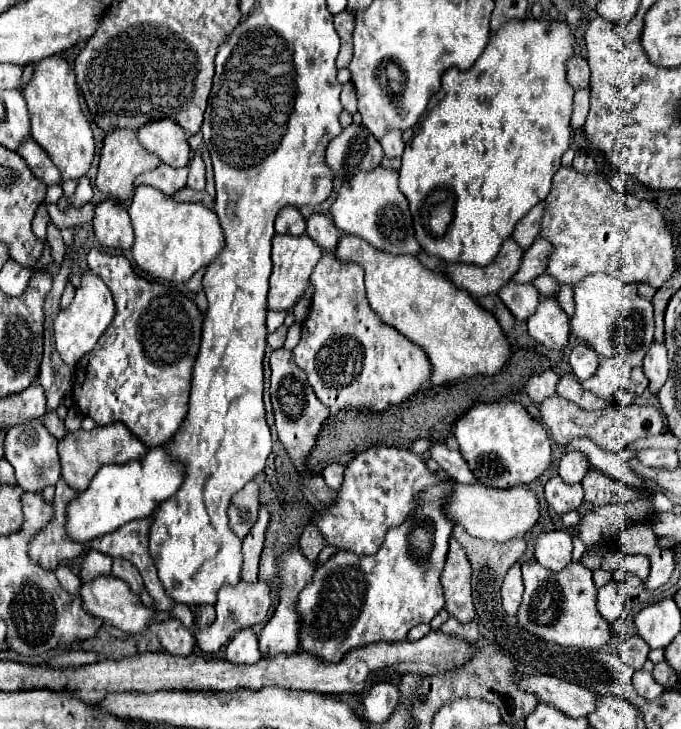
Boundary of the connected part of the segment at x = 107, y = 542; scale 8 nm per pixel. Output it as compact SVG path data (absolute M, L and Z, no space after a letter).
M151 518L127 522L123 528L117 528L113 534L107 534L107 536L101 536L99 540L93 540L91 548L99 550L103 554L109 554L111 558L119 556L119 558L133 562L143 576L145 588L155 602L155 608L159 612L169 612L169 608L175 602L163 592L163 586L159 584L153 560L149 556L149 544L147 544L149 526L151 526Z

